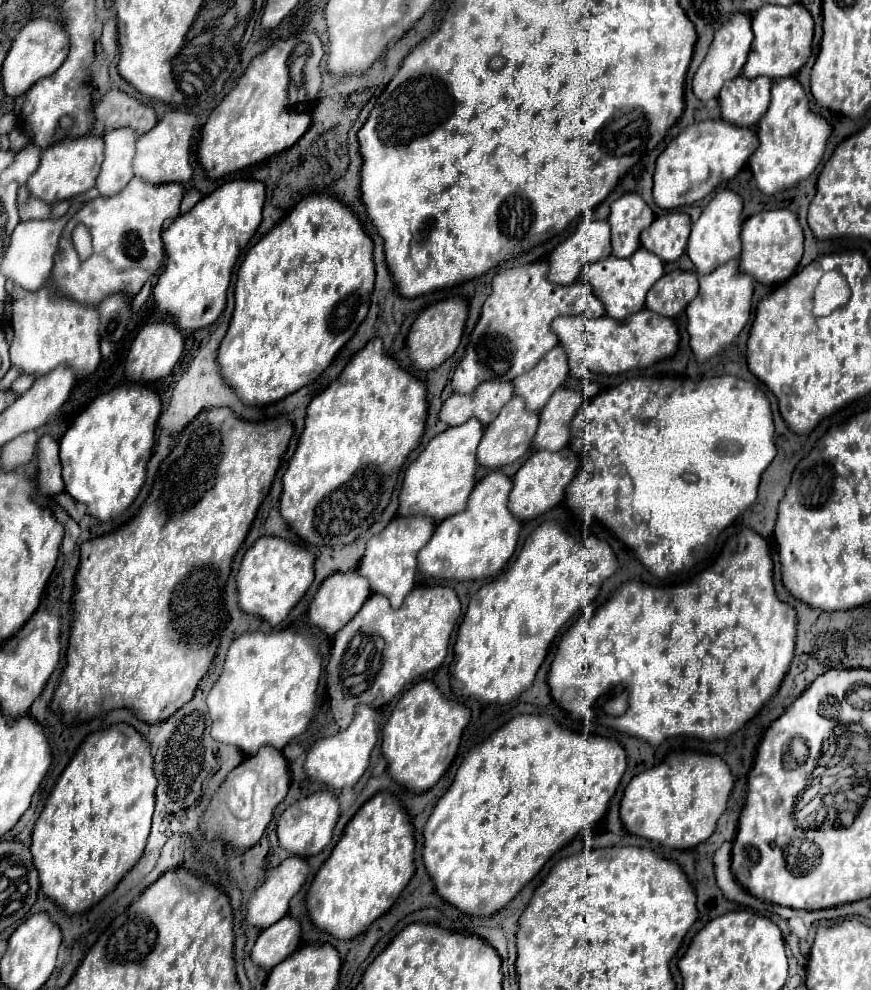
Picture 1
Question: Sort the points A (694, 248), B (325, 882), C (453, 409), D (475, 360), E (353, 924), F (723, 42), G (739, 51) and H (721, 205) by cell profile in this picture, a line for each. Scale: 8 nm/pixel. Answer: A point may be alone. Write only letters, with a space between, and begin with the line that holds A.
A H
B E
C
D
F G

